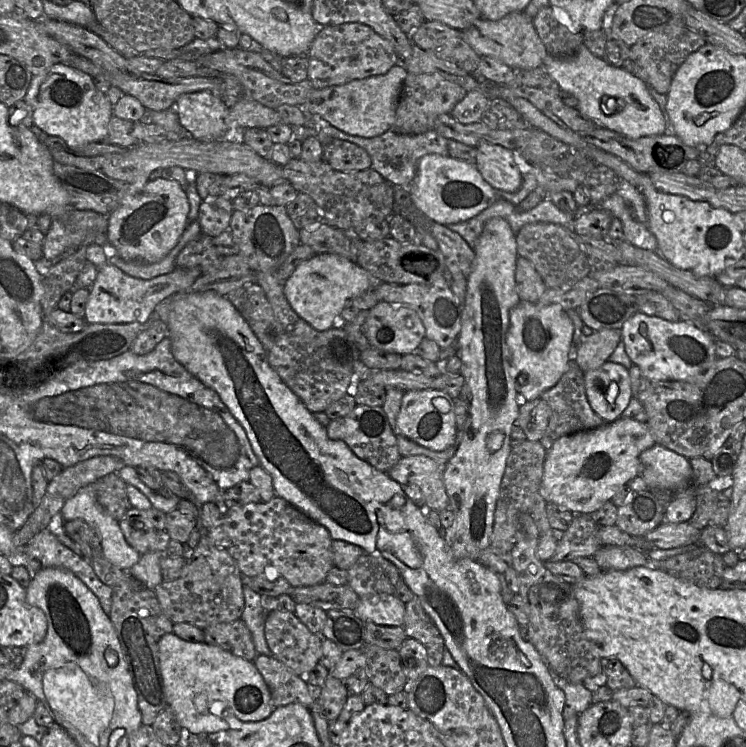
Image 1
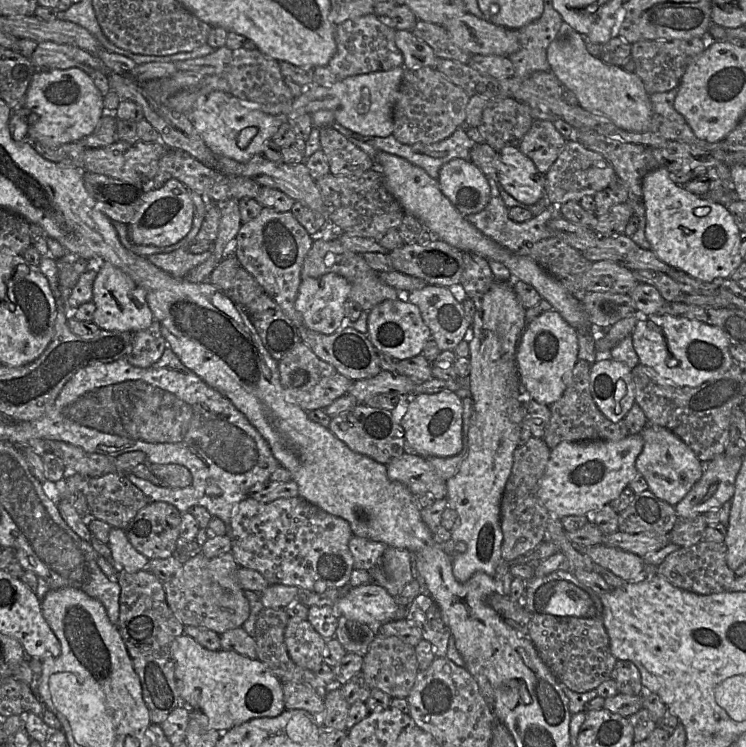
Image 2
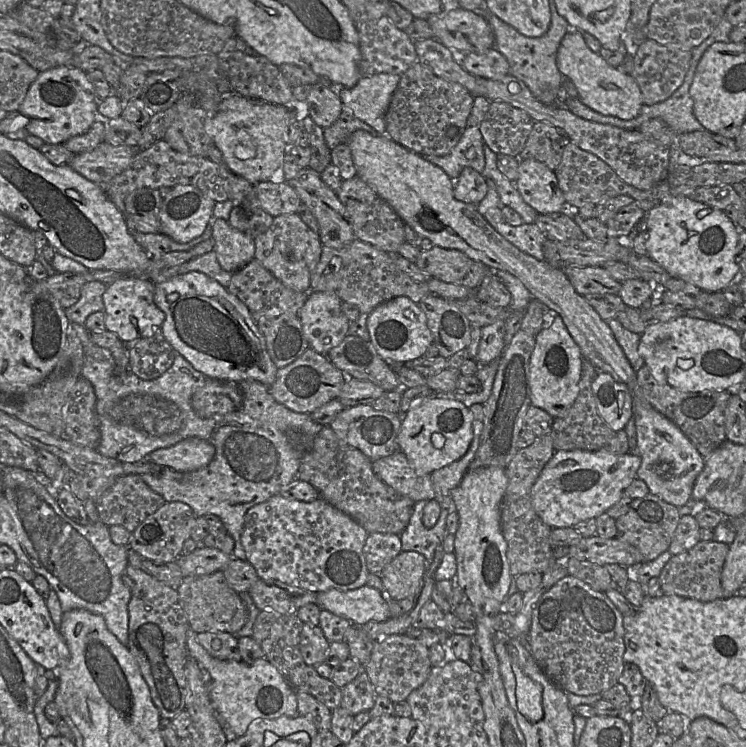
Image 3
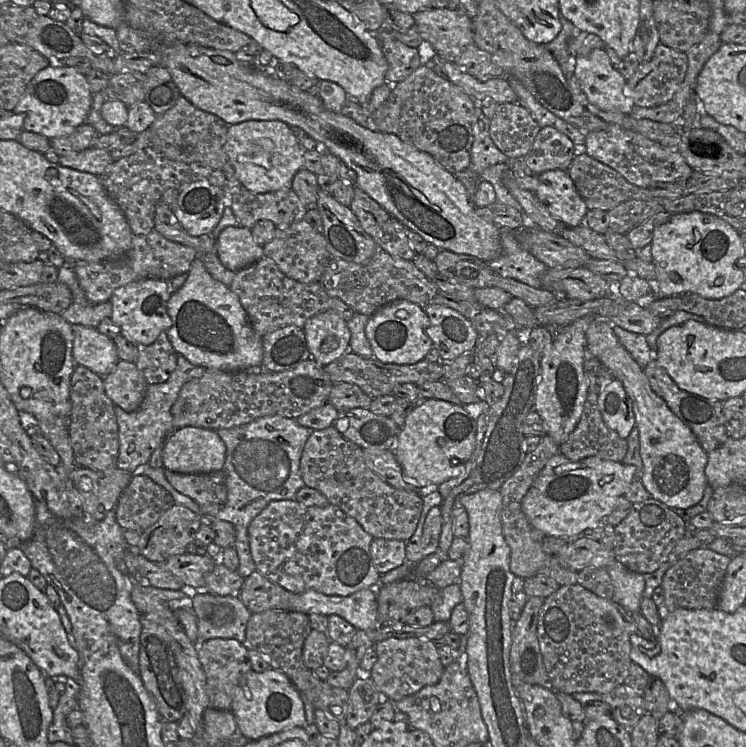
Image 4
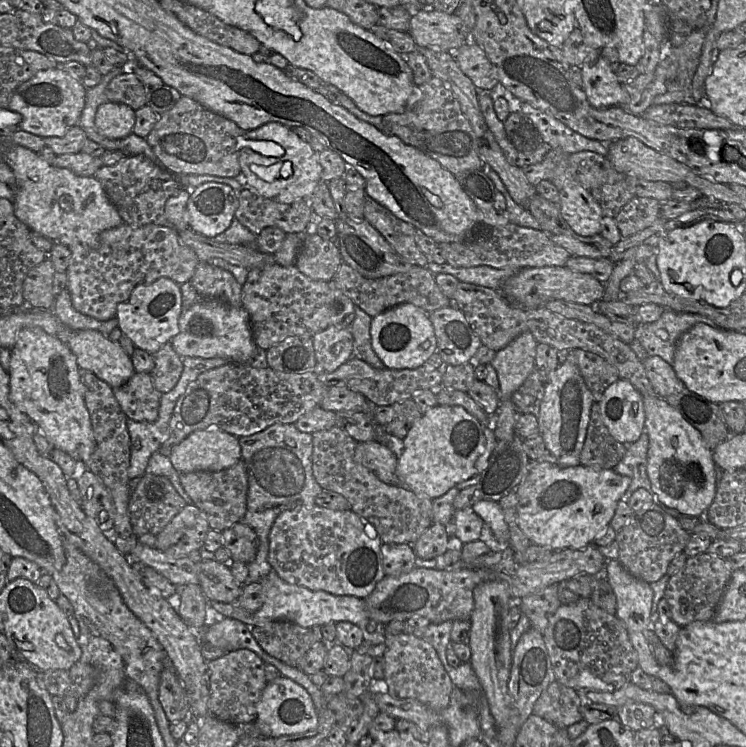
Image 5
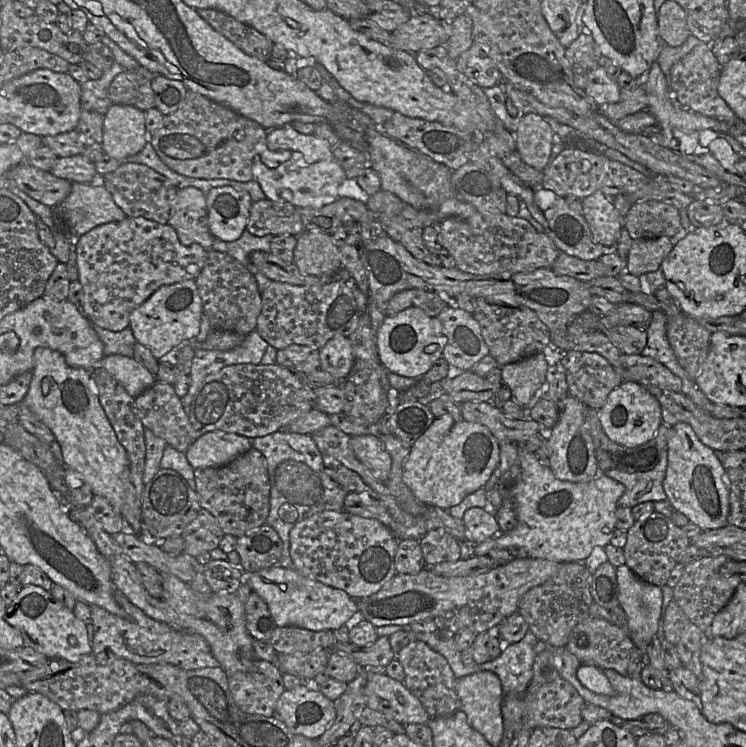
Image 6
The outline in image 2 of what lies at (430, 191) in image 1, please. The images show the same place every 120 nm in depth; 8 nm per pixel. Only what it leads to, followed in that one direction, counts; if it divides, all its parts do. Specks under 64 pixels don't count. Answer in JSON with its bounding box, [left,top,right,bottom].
[437,159,489,216]

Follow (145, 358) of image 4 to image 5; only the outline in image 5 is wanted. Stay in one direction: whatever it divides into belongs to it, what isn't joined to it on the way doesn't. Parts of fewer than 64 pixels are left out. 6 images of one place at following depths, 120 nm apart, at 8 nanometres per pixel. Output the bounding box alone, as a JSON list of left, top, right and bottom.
[150,342,183,394]

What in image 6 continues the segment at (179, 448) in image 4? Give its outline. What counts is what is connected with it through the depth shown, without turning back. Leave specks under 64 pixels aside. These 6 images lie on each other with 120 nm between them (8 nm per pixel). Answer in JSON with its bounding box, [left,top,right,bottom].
[185,431,253,469]

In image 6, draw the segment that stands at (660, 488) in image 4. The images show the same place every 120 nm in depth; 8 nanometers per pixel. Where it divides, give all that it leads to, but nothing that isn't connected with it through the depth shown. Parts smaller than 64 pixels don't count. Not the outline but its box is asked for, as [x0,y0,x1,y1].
[663,422,729,530]

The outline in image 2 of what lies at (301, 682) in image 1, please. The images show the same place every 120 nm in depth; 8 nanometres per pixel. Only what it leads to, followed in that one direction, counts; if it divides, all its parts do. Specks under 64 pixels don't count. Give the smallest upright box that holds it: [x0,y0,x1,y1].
[282,682,325,727]

